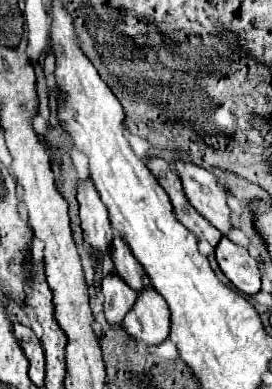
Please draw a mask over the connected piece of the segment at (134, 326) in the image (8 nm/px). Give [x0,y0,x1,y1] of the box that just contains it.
[123,288,169,346]

